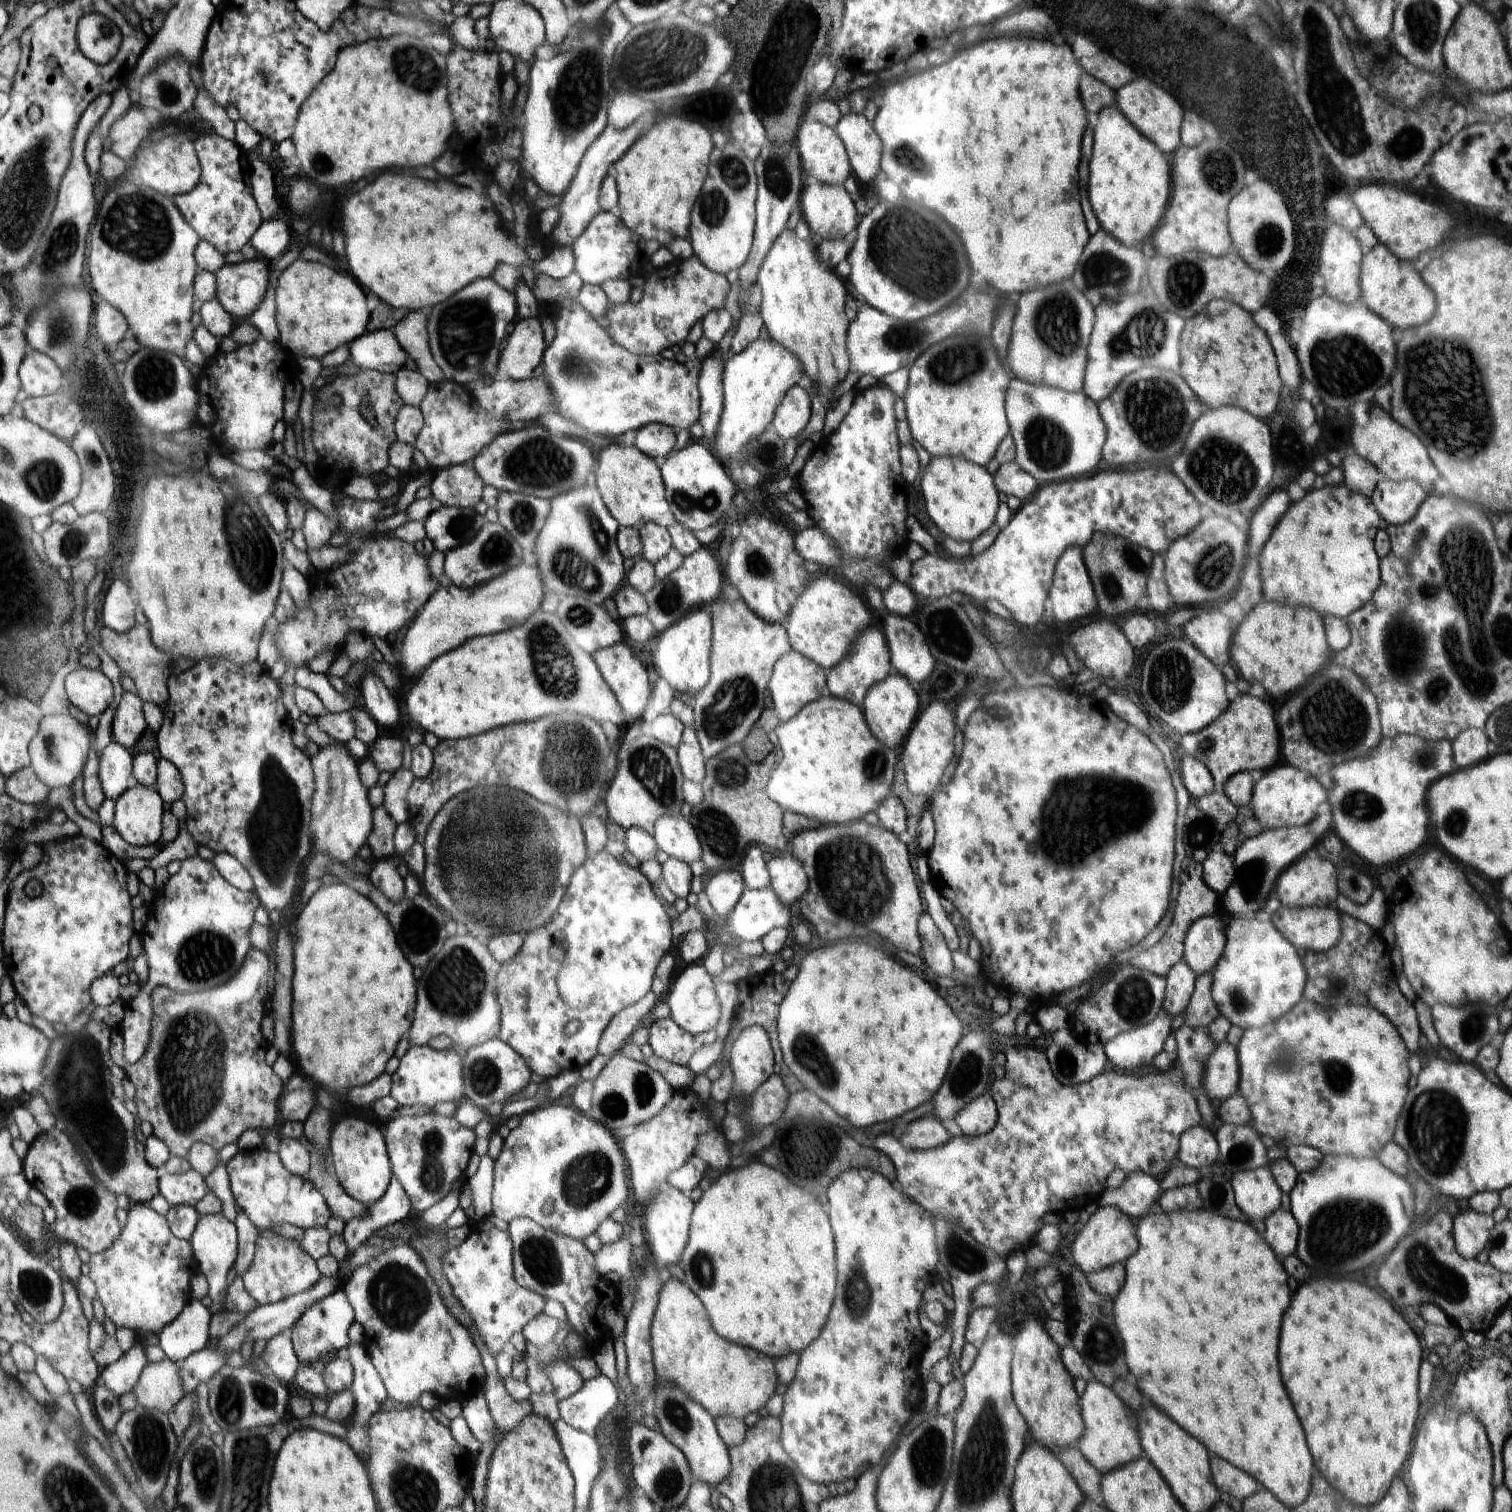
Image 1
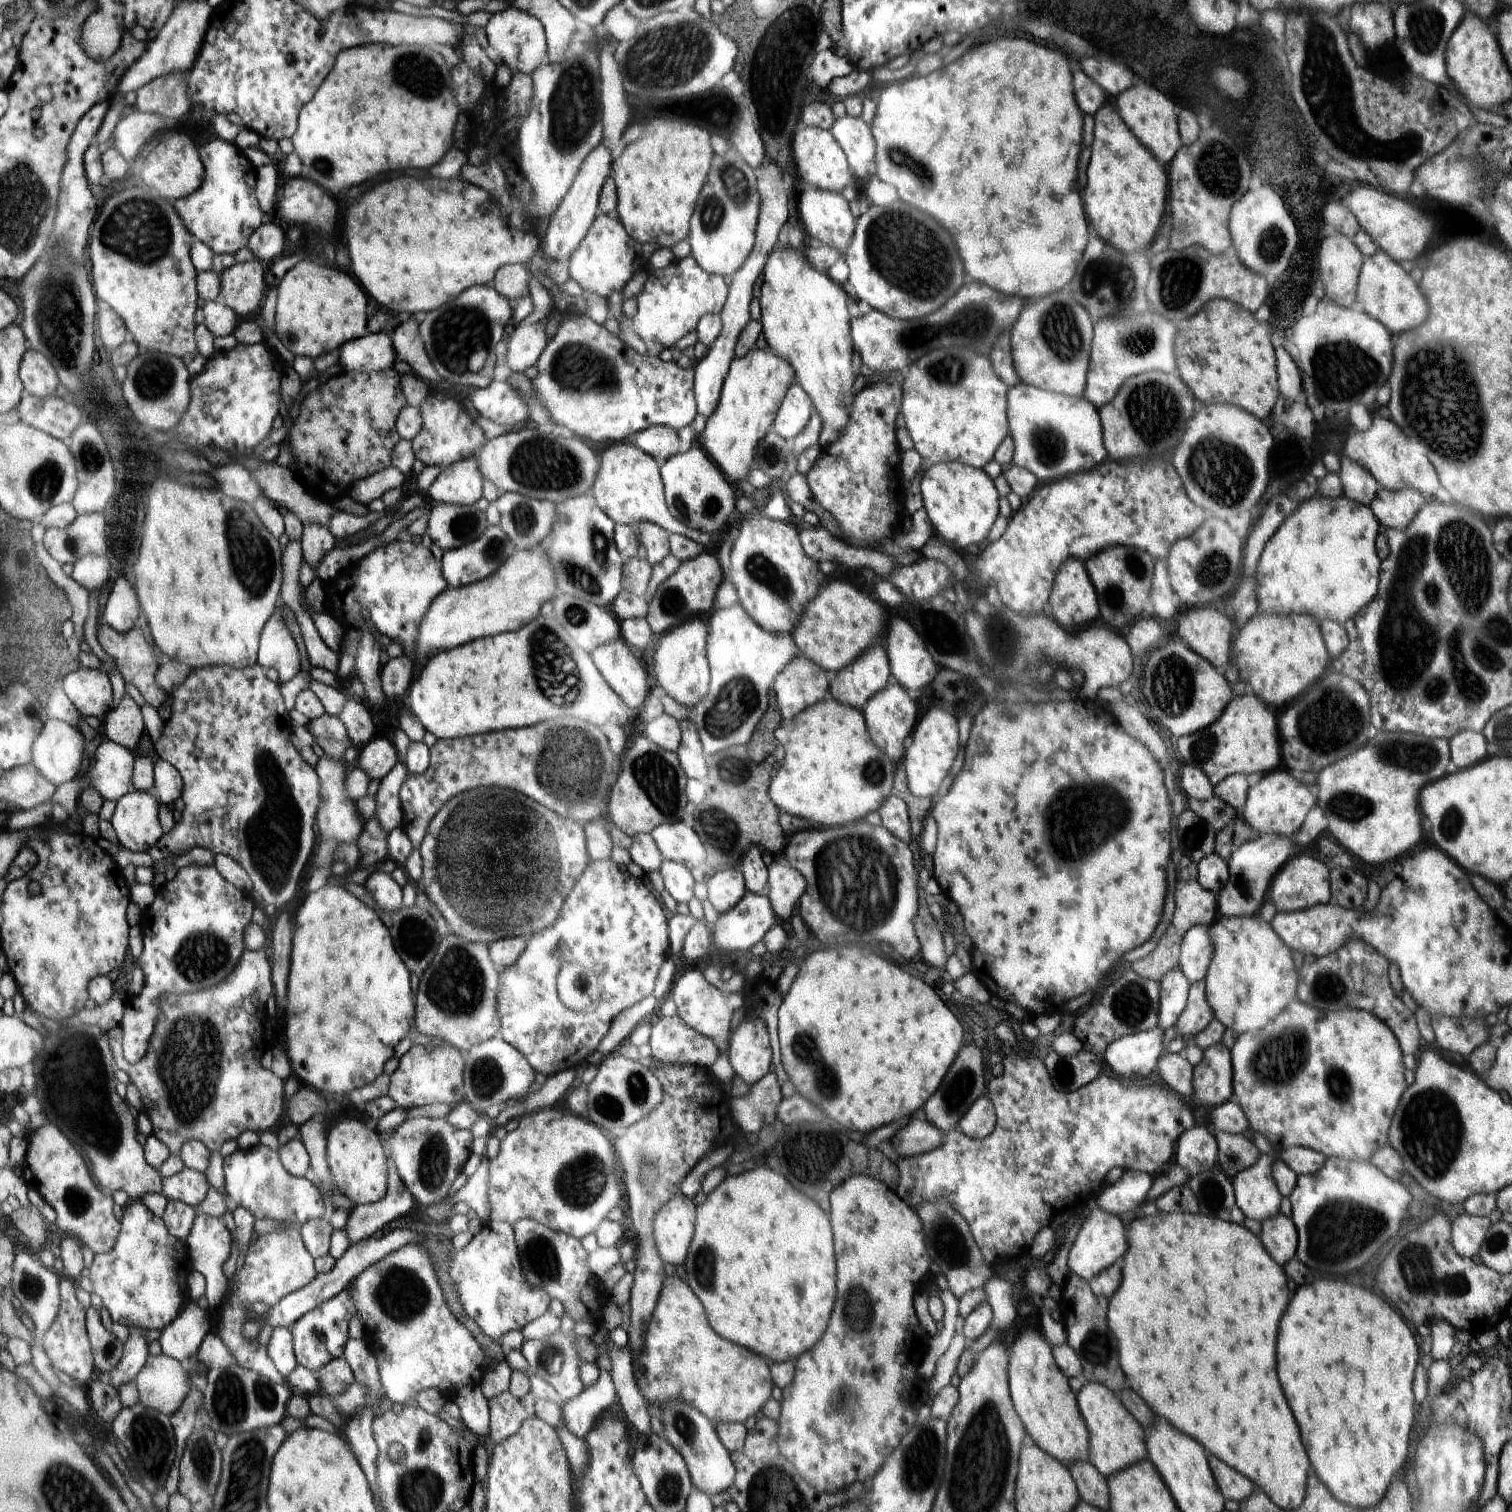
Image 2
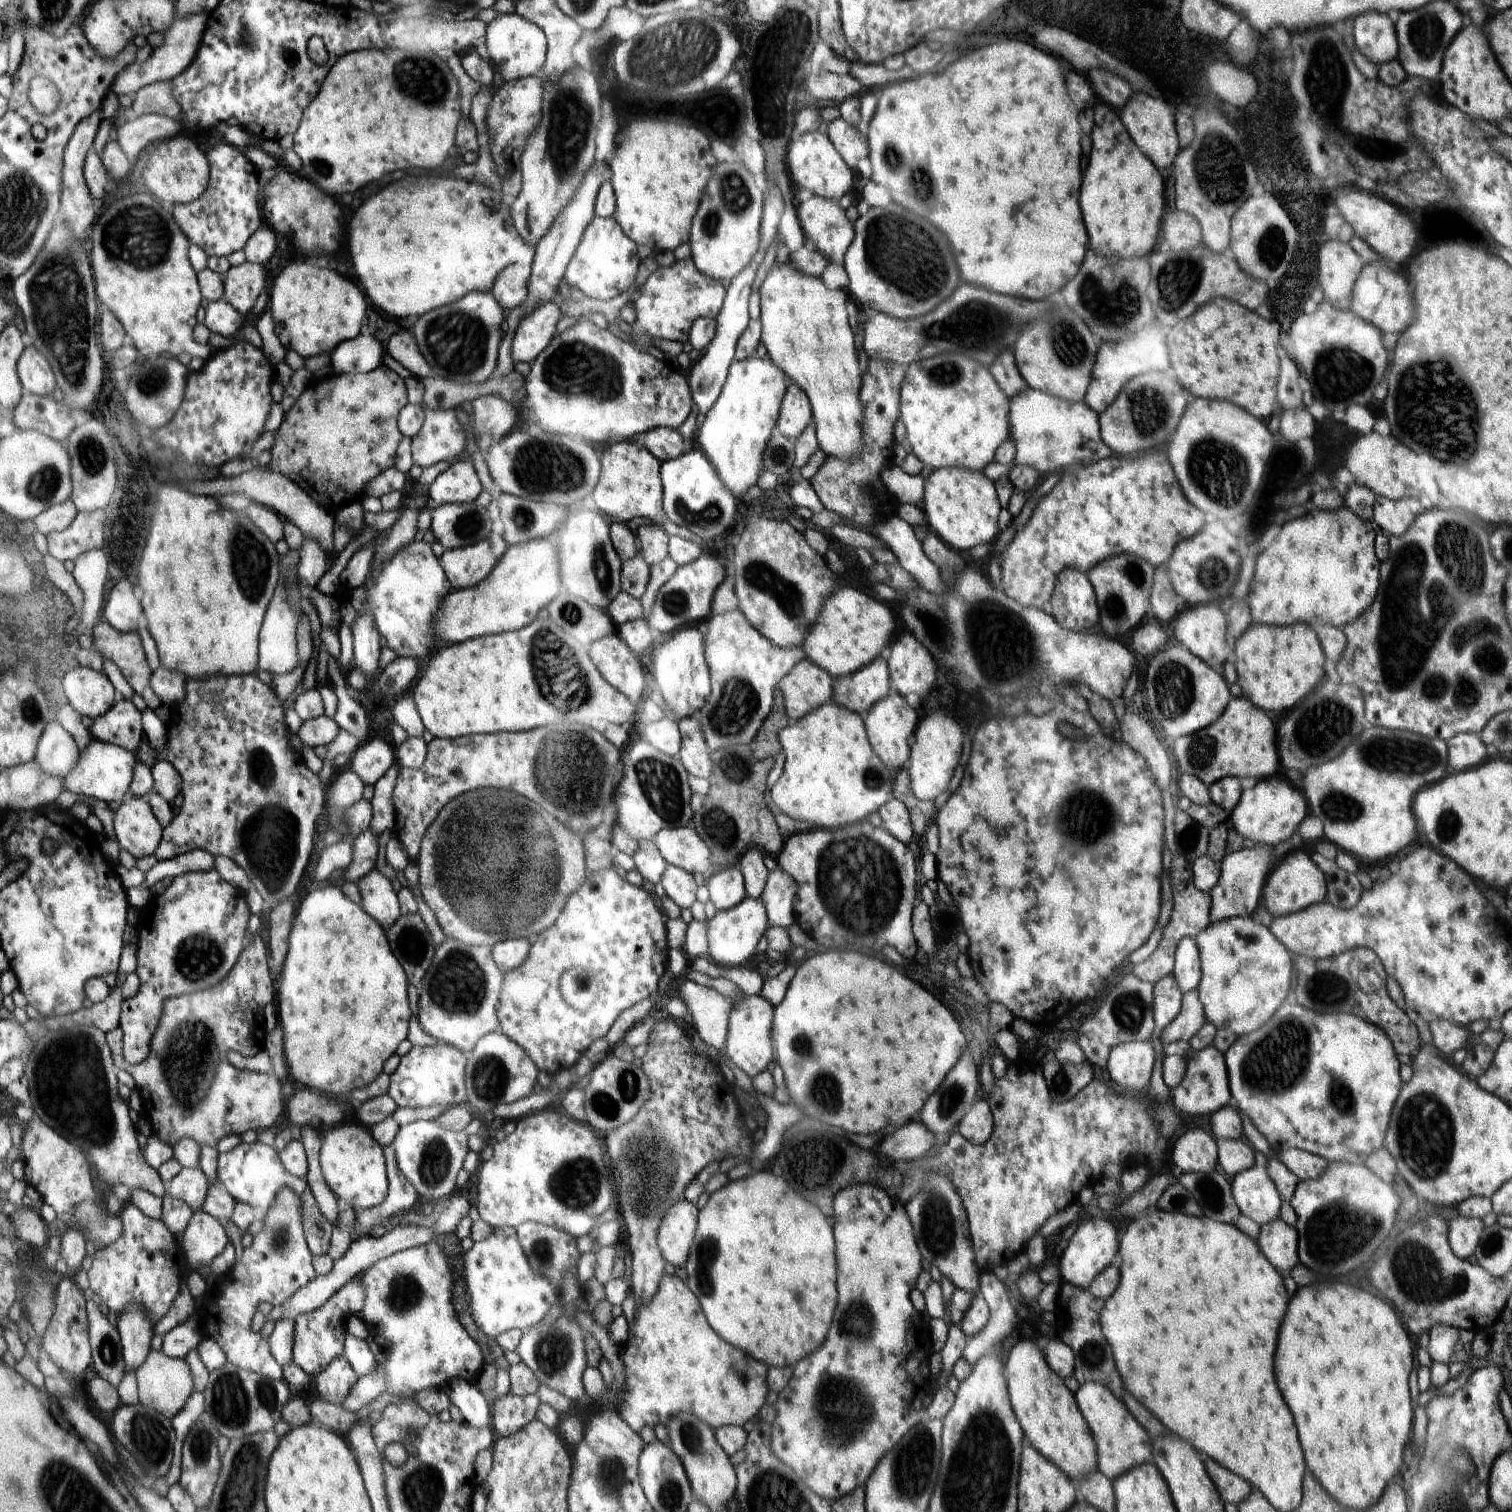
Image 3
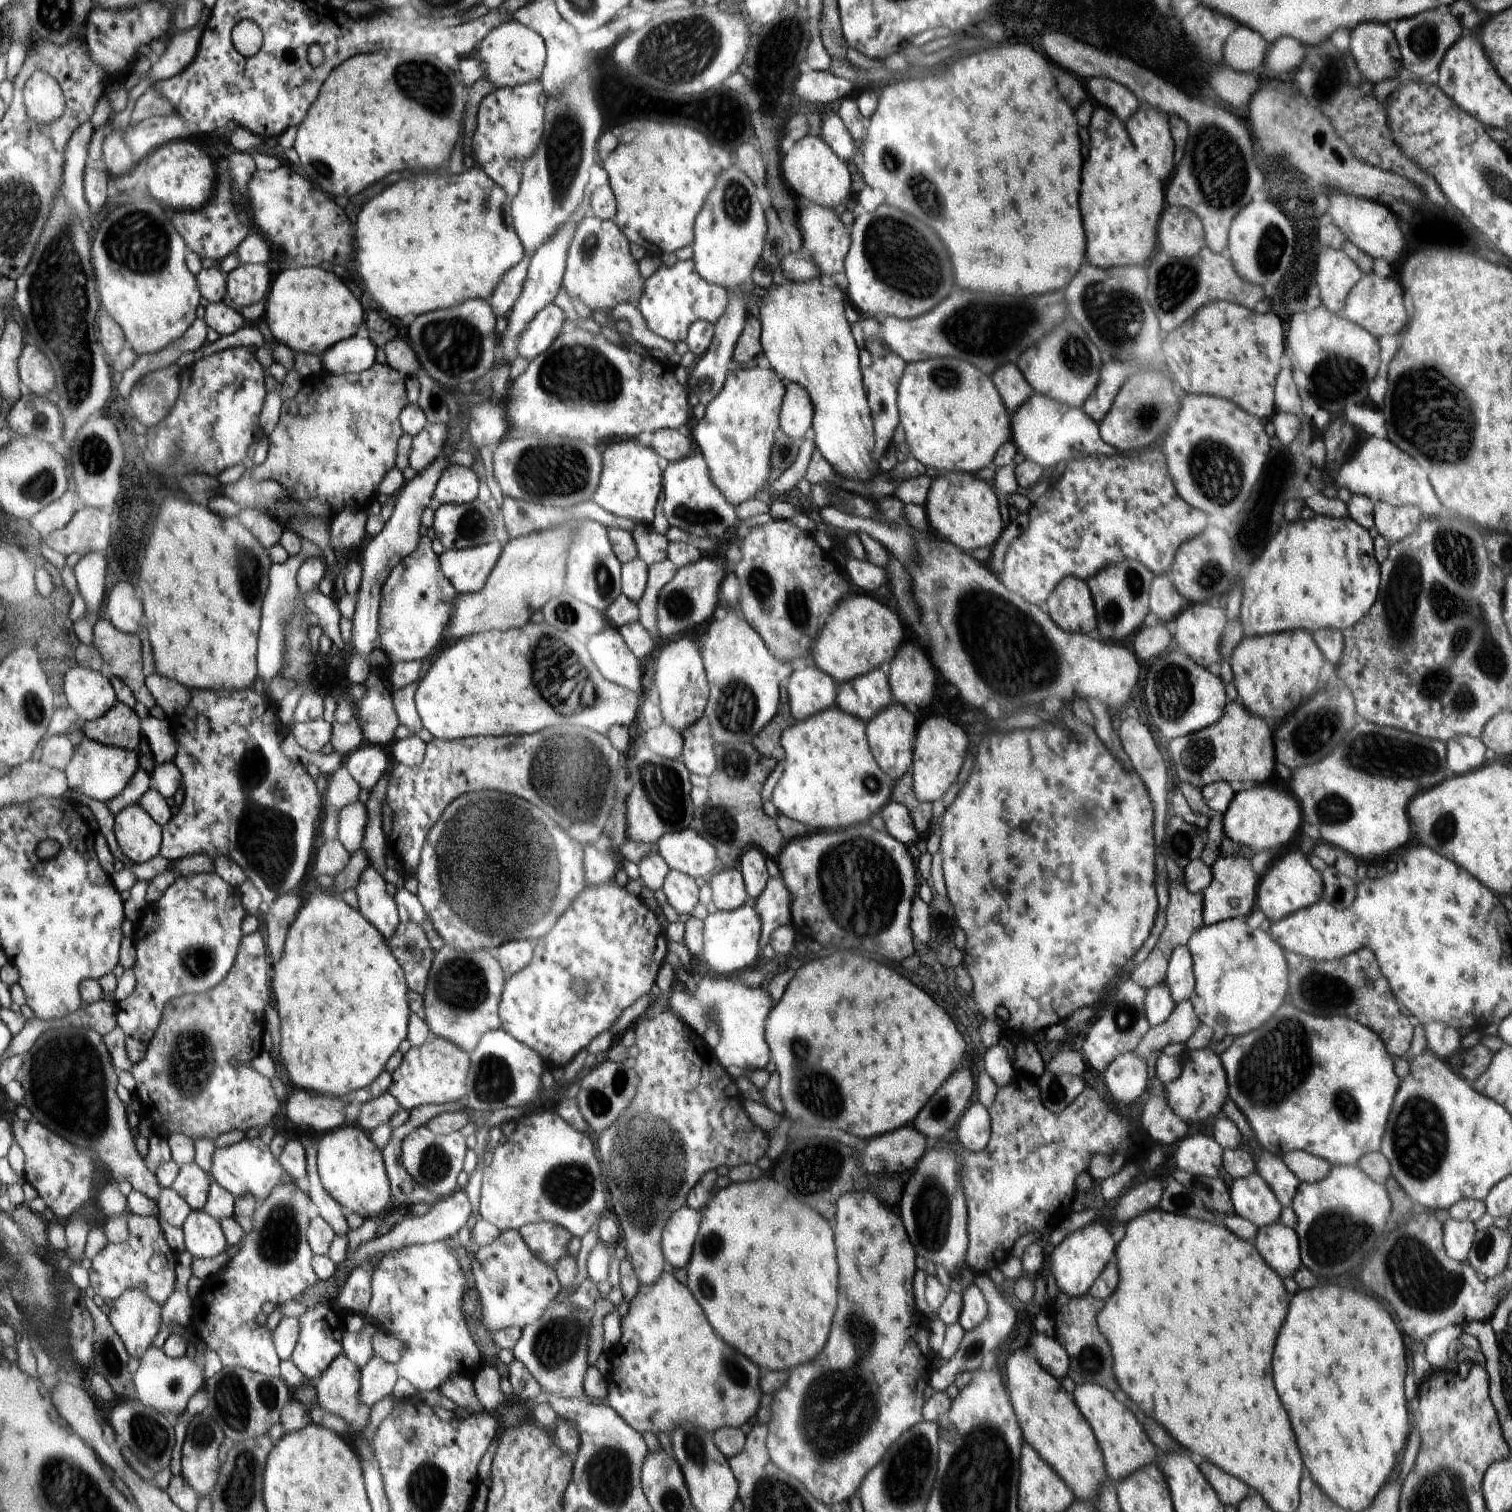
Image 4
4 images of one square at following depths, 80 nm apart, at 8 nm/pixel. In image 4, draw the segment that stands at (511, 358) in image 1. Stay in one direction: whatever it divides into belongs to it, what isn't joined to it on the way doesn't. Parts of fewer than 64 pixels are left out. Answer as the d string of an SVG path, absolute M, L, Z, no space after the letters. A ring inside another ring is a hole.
M554 303L539 310L520 335L519 355L531 361L544 352L564 332L564 321L564 312Z

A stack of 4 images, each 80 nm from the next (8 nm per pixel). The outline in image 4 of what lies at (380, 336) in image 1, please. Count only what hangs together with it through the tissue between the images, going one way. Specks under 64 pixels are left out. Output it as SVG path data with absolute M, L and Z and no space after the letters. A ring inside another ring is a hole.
M364 334L336 343L321 356L321 364L324 371L336 375L359 373L376 363L375 354L375 344Z

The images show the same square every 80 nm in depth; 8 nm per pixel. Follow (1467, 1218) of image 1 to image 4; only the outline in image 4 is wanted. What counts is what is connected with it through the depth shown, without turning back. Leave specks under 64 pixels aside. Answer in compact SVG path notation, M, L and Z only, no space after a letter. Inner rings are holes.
M1449 1218L1442 1223L1442 1228L1442 1242L1447 1255L1452 1260L1464 1263L1478 1231L1475 1224L1470 1221L1457 1221Z

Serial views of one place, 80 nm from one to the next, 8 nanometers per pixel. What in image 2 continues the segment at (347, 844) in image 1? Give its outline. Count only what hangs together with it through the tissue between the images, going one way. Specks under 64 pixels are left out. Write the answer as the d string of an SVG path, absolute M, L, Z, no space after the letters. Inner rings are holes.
M323 756L319 759L316 772L319 775L321 792L324 804L319 808L319 827L322 840L332 839L337 844L336 849L346 843L355 843L363 829L364 821L358 814L355 801L347 795L346 768L342 764L332 764L330 757Z

